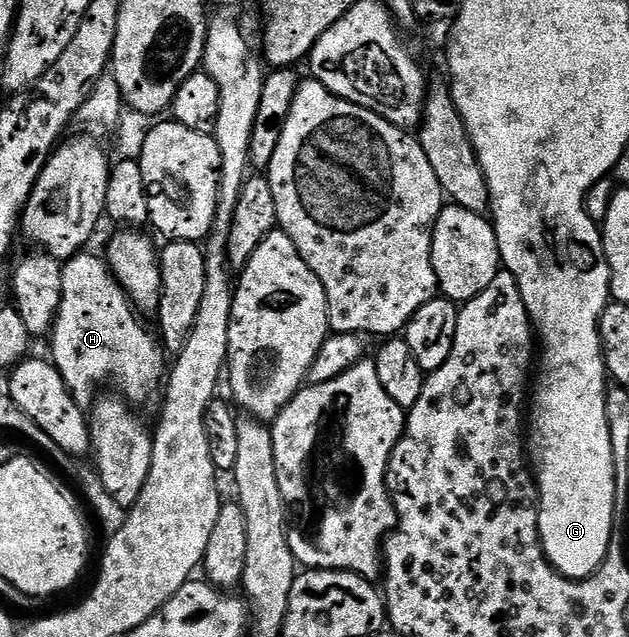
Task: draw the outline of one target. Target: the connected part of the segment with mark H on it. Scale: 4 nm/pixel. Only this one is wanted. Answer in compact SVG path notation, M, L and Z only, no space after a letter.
M78 253L64 260L61 269L63 293L59 301L57 316L53 322L49 347L53 350L51 362L63 377L73 400L83 409L92 408L104 383L110 383L114 392L120 393L130 404L145 403L153 394L162 390L167 379L167 352L152 330L141 324L138 314L121 284L110 271L108 263L100 254Z

